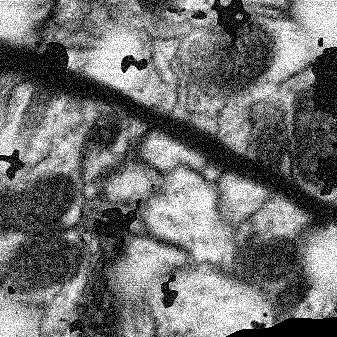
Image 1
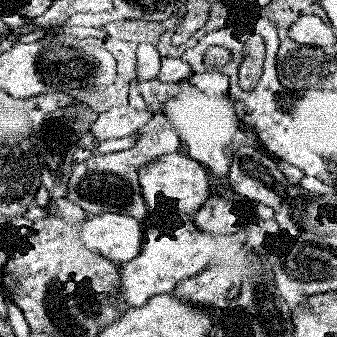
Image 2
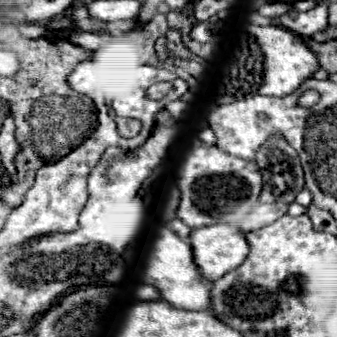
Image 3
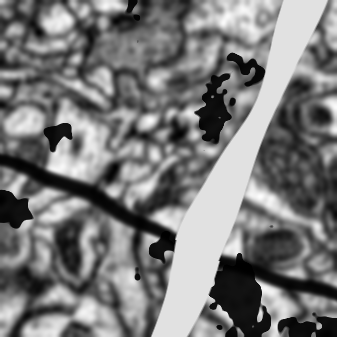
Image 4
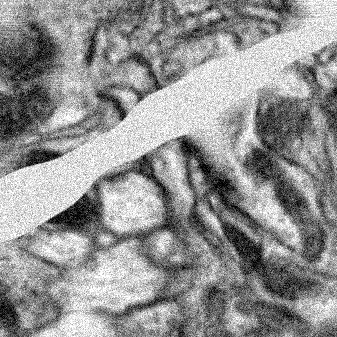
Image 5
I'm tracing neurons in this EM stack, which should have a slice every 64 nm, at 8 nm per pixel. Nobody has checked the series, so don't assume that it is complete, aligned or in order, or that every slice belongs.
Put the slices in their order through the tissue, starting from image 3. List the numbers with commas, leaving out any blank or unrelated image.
3, 1, 2, 5, 4

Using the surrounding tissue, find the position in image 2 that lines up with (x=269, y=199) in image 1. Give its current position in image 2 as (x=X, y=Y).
(x=97, y=254)

